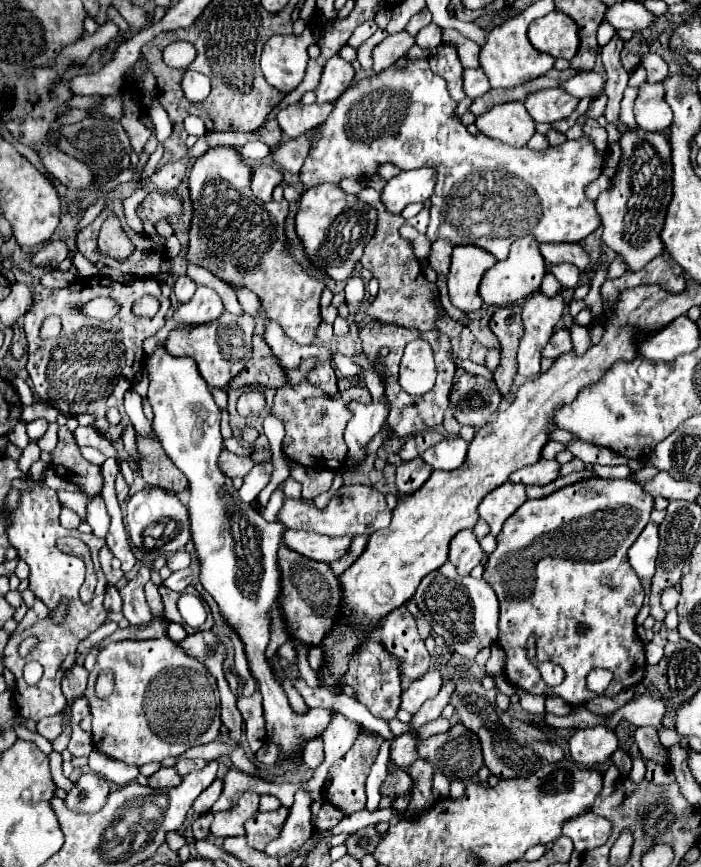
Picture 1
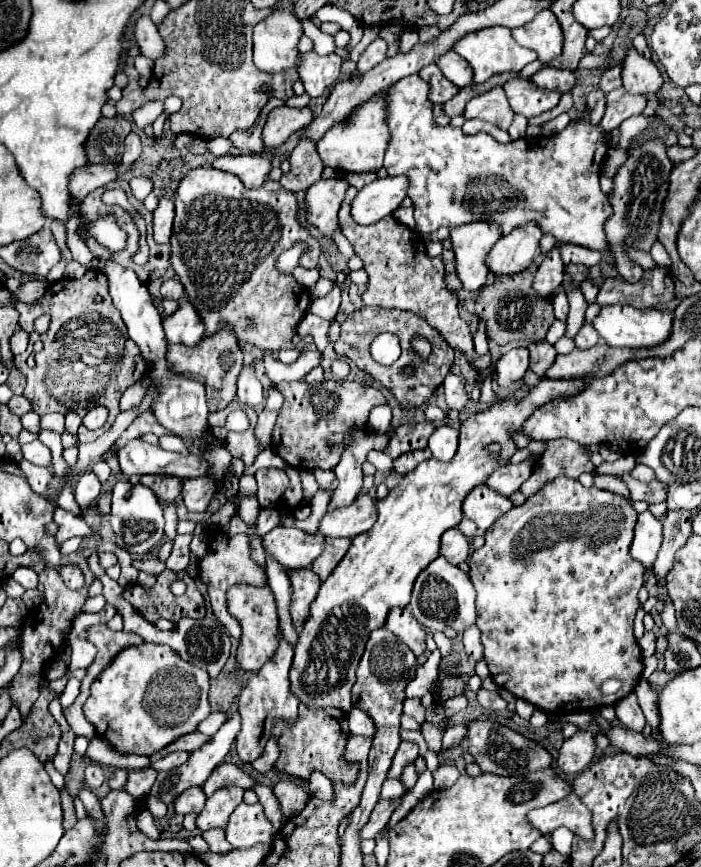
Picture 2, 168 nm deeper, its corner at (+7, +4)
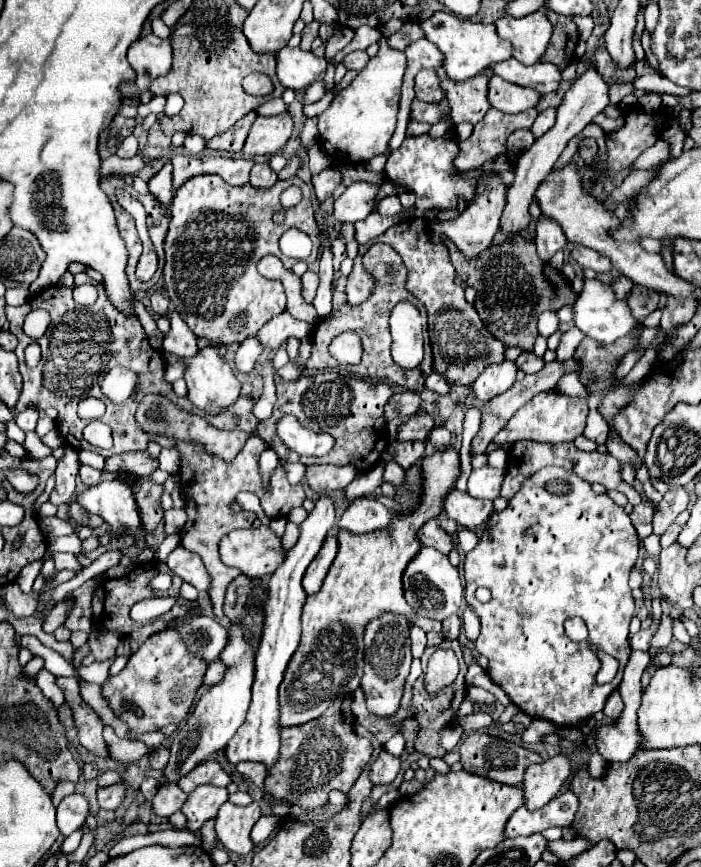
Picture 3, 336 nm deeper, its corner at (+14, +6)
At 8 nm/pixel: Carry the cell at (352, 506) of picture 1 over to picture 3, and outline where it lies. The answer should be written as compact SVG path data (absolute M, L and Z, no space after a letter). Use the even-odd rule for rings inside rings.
M360 497L348 505L348 509L338 521L338 527L362 535L376 529L384 529L390 521L392 513L382 503L378 503L374 497Z

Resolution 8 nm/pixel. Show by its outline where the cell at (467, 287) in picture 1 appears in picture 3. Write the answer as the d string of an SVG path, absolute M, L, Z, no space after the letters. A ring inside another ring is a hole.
M492 179L488 183L478 185L478 197L468 205L468 209L464 209L458 217L454 217L450 221L433 222L430 231L435 236L450 237L466 259L474 259L490 247L490 243L498 231L498 223L500 223L504 205L506 205L506 185L500 179Z

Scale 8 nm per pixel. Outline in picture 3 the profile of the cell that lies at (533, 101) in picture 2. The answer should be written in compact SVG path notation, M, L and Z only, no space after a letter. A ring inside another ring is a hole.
M494 75L488 83L490 105L502 113L522 113L530 107L536 107L540 103L540 97L542 95L534 93L534 89L502 81L502 77L498 75Z

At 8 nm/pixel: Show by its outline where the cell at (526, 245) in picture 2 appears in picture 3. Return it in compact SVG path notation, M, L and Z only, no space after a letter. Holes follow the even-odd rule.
M588 69L584 75L580 75L576 81L572 81L570 89L564 93L564 99L562 99L560 107L558 107L556 125L548 133L544 133L540 139L536 139L532 143L532 147L526 149L516 161L516 179L508 187L506 209L504 209L504 215L502 215L502 221L500 221L500 231L508 239L520 235L522 231L526 231L530 227L530 211L528 211L528 207L532 203L534 191L546 179L546 175L552 171L552 167L558 161L560 153L566 149L566 143L572 137L576 137L606 107L608 107L608 85L596 73L596 69Z

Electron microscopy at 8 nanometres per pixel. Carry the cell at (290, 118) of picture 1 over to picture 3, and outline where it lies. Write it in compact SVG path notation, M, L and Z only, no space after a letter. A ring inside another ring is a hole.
M288 111L276 117L258 117L246 137L244 155L274 155L278 153L292 135L292 115Z

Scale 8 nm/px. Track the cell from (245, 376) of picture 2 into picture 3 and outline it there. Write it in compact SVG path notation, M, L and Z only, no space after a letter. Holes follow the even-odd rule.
M248 337L246 341L240 343L240 349L236 351L236 369L240 369L242 373L250 373L258 361L258 357L262 355L262 345L258 343L256 337Z

